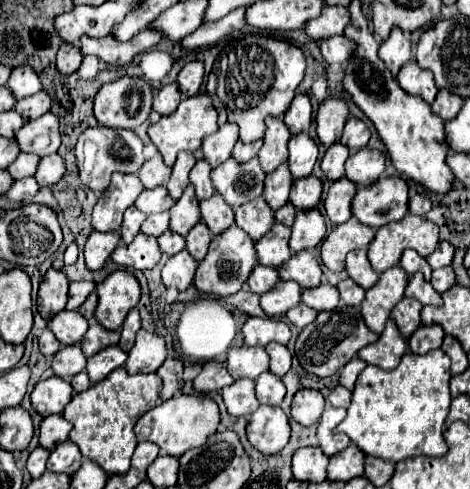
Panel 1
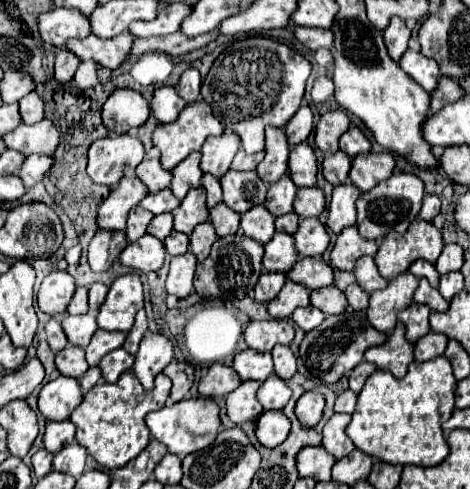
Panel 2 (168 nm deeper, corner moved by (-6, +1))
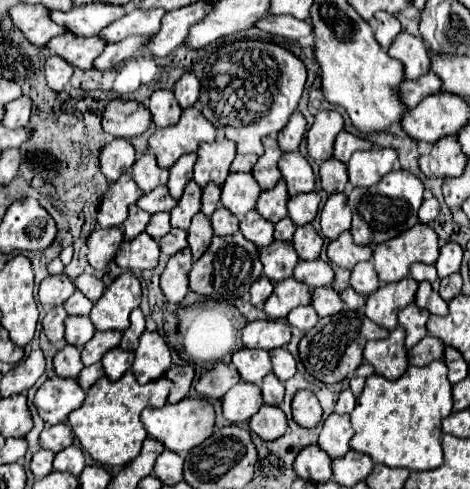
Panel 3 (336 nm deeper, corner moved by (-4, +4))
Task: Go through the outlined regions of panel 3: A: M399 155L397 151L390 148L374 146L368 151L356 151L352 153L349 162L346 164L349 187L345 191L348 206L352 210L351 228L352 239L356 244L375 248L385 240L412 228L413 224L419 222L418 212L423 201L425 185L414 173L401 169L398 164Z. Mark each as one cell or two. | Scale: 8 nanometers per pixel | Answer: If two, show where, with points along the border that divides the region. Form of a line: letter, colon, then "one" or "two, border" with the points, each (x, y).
A: two, border (398, 167), (392, 168), (378, 181), (368, 187), (350, 186)

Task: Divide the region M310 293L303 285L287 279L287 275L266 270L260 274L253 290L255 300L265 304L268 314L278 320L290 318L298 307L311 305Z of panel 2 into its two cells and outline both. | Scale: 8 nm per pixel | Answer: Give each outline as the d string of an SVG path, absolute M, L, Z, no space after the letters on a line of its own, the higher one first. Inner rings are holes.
M263 270L258 282L256 282L255 289L253 290L255 300L266 305L278 295L286 280L287 275L282 273L269 273L268 271Z
M287 279L278 295L266 304L268 314L273 319L288 319L298 307L311 305L310 293L311 290L308 290L303 285Z

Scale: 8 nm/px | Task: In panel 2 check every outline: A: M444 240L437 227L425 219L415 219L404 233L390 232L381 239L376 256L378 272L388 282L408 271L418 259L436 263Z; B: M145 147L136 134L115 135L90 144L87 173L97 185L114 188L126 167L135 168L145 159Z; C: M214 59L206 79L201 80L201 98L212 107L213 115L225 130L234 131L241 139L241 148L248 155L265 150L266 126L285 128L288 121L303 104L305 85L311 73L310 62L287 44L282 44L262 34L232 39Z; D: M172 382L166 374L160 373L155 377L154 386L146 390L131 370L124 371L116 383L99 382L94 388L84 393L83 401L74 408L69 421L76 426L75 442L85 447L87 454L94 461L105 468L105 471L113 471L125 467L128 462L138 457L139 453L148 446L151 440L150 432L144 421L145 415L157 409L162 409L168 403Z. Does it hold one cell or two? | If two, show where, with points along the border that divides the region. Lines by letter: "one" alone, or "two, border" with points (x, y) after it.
A: one
B: one
C: one
D: one

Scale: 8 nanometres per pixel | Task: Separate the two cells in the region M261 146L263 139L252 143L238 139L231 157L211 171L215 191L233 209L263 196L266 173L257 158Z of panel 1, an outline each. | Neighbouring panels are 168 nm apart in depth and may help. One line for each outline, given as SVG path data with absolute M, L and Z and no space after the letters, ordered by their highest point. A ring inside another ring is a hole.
M238 139L234 149L232 149L231 157L236 160L236 163L246 162L257 157L261 146L263 146L263 139L252 143L245 143L243 140Z
M230 157L211 171L211 182L225 203L236 209L263 196L265 176L259 158L236 163Z

